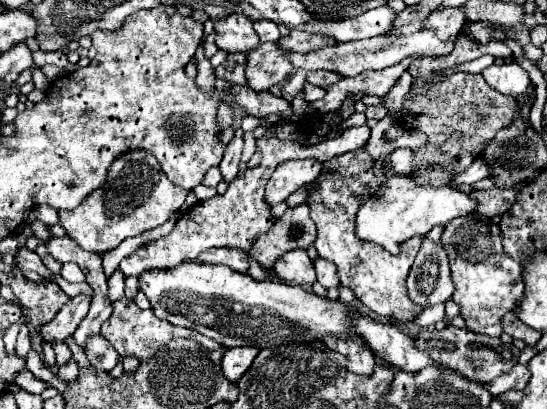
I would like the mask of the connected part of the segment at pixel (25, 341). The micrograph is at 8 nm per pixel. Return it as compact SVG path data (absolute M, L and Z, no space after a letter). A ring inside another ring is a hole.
M22 325L20 327L20 332L17 337L16 341L16 353L21 358L26 358L28 352L31 349L31 343L30 343L30 333L29 328L27 325Z

